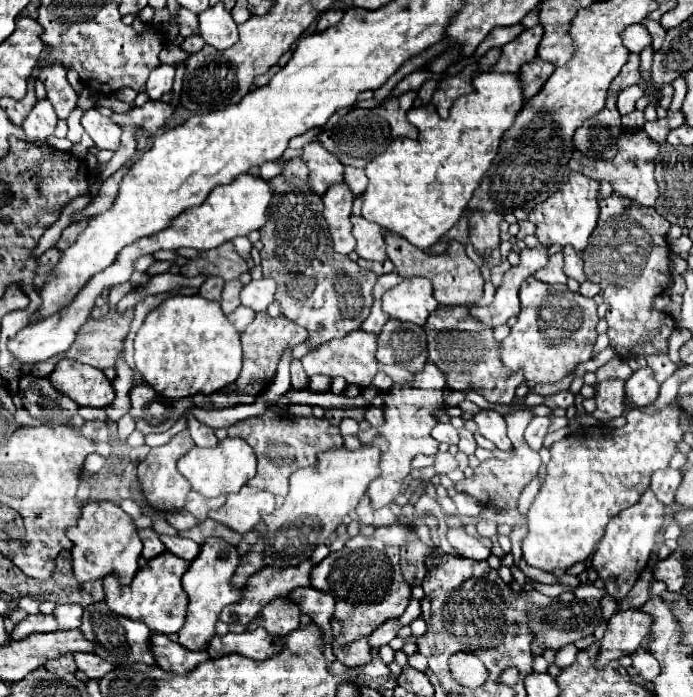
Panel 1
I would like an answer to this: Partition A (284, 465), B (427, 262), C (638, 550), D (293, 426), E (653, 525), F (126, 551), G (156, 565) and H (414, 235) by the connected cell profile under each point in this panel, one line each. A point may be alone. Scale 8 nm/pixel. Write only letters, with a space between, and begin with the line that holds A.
A D
B
C E
F
G
H

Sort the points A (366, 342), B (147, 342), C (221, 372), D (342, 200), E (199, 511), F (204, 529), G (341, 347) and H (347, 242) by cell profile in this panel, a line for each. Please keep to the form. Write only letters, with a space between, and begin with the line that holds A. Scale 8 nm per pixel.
A G
B C
D H
E
F

